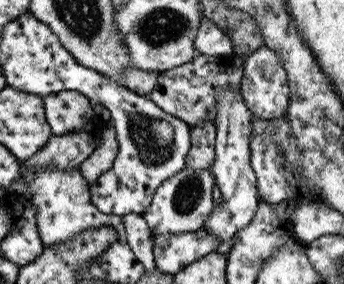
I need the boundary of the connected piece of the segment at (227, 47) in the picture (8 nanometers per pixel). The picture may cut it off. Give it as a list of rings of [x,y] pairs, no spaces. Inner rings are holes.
[[[202,17],[202,20],[200,20],[194,47],[199,54],[212,57],[230,56],[235,51],[235,45],[230,37],[206,17]]]

